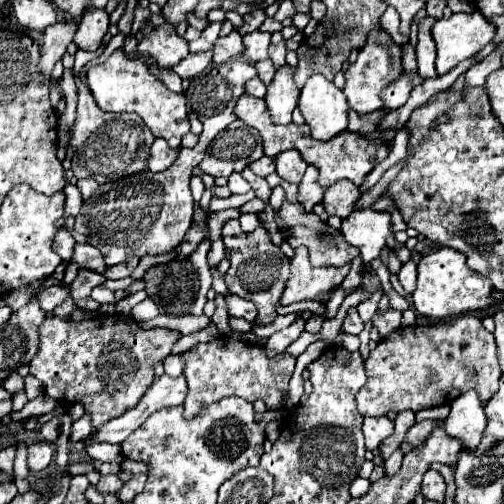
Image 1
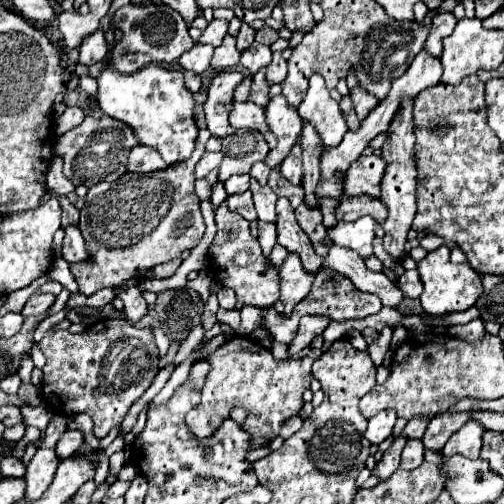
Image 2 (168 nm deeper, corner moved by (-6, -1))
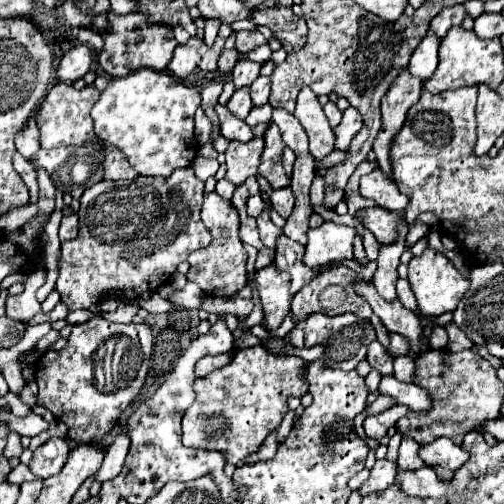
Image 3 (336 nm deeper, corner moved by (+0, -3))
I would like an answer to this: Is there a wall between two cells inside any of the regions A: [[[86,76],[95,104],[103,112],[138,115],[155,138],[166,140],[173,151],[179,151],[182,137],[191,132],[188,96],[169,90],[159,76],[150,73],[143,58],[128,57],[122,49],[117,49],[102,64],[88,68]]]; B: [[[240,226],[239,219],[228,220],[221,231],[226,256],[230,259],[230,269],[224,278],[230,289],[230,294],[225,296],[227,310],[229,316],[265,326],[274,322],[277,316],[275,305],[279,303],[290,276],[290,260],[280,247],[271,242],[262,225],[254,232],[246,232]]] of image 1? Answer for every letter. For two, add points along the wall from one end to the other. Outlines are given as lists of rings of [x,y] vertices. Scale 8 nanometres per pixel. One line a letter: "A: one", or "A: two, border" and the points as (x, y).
A: one
B: two, border (230, 293), (248, 299), (255, 306), (257, 310), (255, 323)

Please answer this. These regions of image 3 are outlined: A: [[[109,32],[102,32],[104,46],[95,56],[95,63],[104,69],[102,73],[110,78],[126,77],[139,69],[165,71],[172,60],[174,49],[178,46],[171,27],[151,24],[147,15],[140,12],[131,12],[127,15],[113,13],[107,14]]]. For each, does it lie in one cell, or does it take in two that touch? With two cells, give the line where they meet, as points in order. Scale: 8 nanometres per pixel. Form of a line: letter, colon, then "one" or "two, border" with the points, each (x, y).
A: one

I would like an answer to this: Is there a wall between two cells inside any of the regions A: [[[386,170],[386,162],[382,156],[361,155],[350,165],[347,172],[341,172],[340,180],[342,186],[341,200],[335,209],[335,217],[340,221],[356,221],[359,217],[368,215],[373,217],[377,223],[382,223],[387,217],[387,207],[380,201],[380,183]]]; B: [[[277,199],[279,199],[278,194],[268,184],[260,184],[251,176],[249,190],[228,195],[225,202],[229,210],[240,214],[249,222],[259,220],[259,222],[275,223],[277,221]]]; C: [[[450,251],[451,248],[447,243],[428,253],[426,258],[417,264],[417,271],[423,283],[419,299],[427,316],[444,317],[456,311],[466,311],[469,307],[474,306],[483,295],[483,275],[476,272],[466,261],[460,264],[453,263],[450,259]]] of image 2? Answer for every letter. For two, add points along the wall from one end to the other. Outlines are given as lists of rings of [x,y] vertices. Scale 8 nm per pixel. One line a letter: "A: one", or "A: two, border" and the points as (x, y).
A: two, border (341, 198), (358, 195), (369, 195), (378, 198)
B: two, border (249, 189), (253, 204), (257, 219)
C: one

